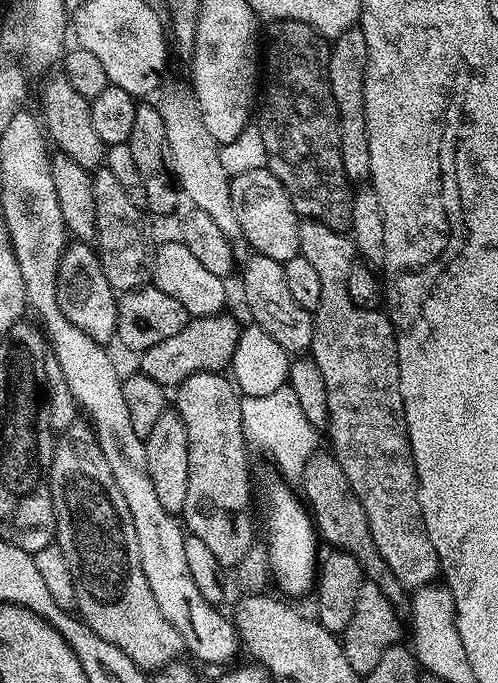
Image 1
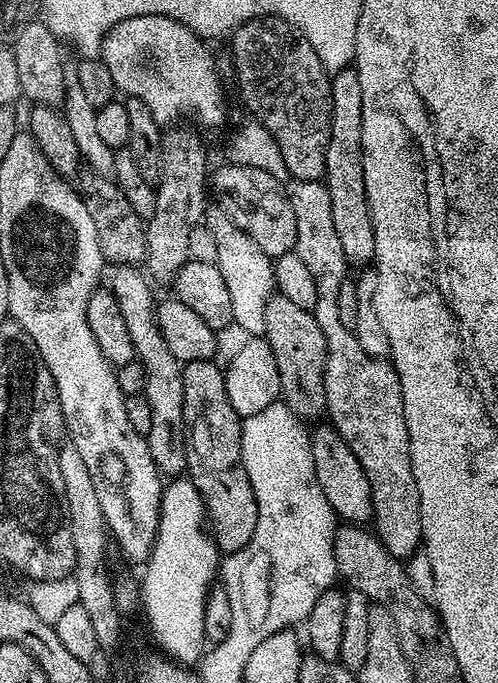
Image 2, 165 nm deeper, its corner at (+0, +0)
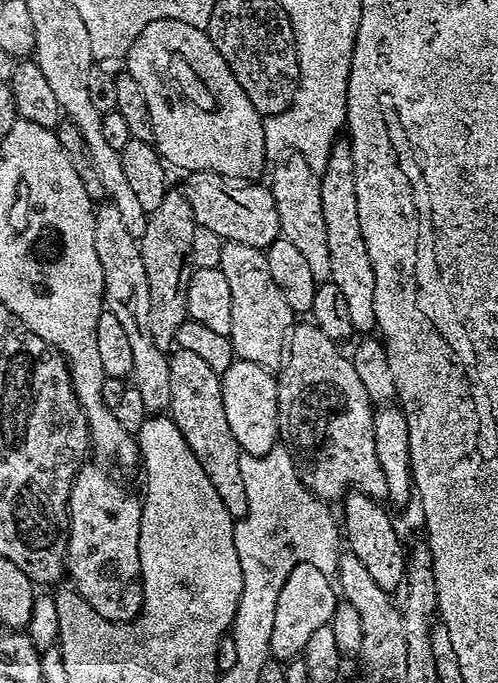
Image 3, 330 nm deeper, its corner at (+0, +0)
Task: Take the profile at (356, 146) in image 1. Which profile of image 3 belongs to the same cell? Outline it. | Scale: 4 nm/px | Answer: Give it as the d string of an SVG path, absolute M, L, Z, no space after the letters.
M337 138L332 144L330 158L326 160L326 170L319 176L322 190L322 218L326 218L326 243L330 249L330 283L342 290L346 307L350 313L353 333L368 334L376 328L374 314L374 266L370 266L370 254L366 251L366 238L362 238L362 226L358 226L358 190L354 190L354 154L352 141Z

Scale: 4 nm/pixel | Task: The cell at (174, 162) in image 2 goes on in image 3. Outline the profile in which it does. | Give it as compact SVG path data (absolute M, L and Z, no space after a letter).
M169 190L158 210L149 212L146 234L138 242L142 254L142 266L146 266L146 286L150 286L150 335L154 346L168 350L175 345L178 326L188 319L186 310L186 286L190 275L190 245L194 230L198 227L190 202L183 191Z

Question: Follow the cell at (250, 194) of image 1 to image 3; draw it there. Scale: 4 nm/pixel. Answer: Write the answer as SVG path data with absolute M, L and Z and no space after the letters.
M189 172L183 178L182 191L199 227L218 234L222 241L242 242L242 246L261 250L281 239L278 206L274 206L271 187L263 188L260 182L233 182L213 172Z

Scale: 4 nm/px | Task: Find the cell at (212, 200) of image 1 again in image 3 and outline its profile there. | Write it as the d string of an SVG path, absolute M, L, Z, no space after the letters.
M225 242L222 246L222 274L230 286L232 321L230 339L233 353L239 359L269 370L279 369L284 362L286 341L294 327L294 314L282 298L282 290L270 278L270 262L261 249L242 246L242 242Z

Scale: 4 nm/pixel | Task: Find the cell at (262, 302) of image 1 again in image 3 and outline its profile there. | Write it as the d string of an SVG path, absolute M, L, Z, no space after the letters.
M311 322L297 323L288 334L284 362L278 369L276 389L278 390L279 443L288 449L302 483L318 499L325 502L343 501L349 492L362 492L373 498L387 497L386 478L378 466L374 450L374 426L372 417L374 405L366 394L366 386L354 371L351 359L340 353L341 345L326 338L322 330Z

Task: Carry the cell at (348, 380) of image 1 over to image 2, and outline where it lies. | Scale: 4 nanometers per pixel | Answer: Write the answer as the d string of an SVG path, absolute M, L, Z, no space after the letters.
M301 180L291 185L290 195L294 222L298 226L294 251L310 269L310 274L314 274L314 286L318 286L318 302L314 302L312 315L316 317L318 326L322 326L322 334L326 338L326 416L346 446L354 450L354 458L362 462L372 495L370 524L374 535L380 539L382 546L386 546L386 550L390 550L390 554L394 554L396 560L404 562L421 551L424 535L418 486L414 482L410 462L410 438L402 406L402 386L391 363L387 359L366 354L366 350L358 346L356 333L342 326L342 318L338 318L338 286L342 286L349 275L350 265L342 254L342 241L334 231L330 190L319 180Z

